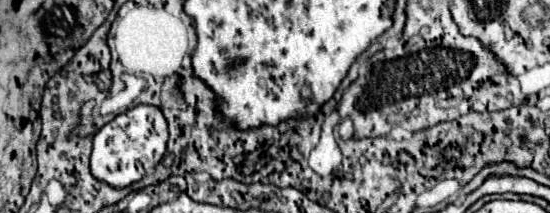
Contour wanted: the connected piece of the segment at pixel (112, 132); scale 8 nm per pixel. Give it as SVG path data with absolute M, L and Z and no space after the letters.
M138 105L117 114L111 122L107 122L93 136L93 152L91 152L91 174L97 180L103 180L115 188L131 186L149 174L165 154L167 144L167 122L161 110L151 105Z

